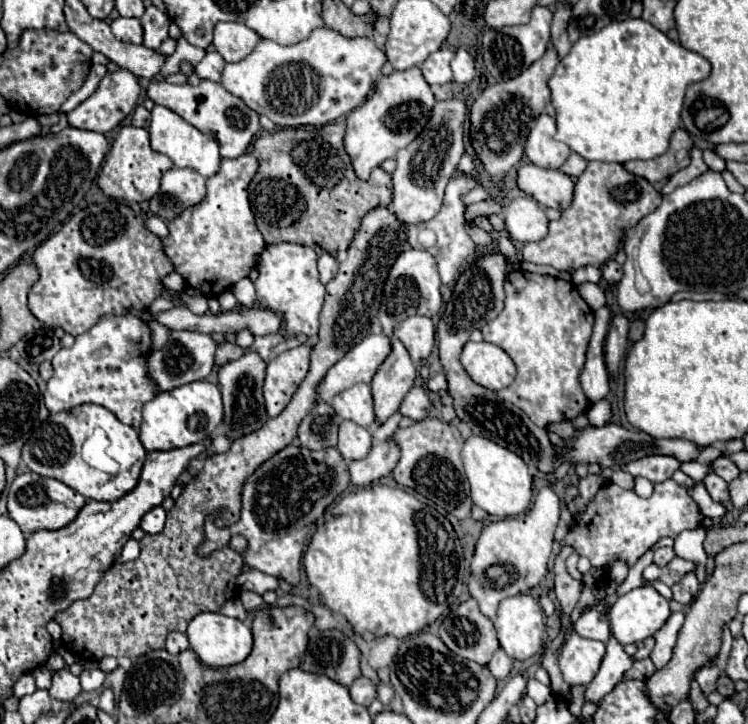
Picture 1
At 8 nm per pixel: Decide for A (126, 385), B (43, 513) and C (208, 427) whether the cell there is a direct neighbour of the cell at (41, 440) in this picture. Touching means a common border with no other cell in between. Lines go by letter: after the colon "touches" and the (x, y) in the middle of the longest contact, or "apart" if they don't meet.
A: touches (104, 408)
B: touches (58, 480)
C: touches (142, 442)

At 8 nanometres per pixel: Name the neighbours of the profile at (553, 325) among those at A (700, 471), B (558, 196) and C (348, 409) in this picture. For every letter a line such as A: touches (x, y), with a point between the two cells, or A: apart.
A: apart
B: apart
C: apart

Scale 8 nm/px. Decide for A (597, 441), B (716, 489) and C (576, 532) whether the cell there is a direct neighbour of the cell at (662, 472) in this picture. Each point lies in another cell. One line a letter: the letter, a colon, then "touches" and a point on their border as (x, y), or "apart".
A: touches (651, 454)
B: apart
C: touches (663, 480)

